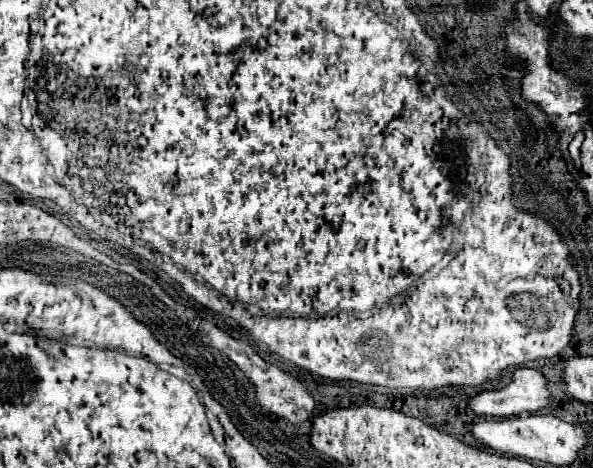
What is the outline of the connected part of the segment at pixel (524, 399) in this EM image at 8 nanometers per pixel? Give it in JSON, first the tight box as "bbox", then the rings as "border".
{"bbox":[468,368,550,418],"border":[[[516,368],[510,382],[468,398],[468,406],[474,414],[508,418],[536,412],[544,408],[548,400],[550,390],[546,386],[546,378],[538,370]]]}

